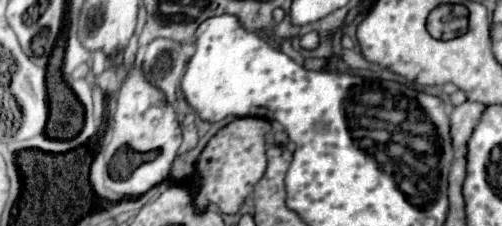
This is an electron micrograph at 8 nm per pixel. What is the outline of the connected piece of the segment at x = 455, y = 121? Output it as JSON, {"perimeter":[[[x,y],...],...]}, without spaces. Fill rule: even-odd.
{"perimeter":[[[465,102],[453,110],[449,118],[451,118],[451,134],[455,146],[461,146],[471,138],[483,112],[485,112],[485,104],[479,102]]]}

